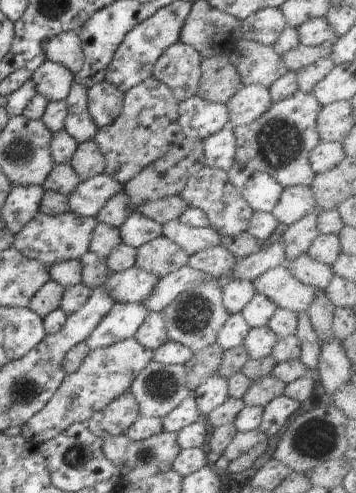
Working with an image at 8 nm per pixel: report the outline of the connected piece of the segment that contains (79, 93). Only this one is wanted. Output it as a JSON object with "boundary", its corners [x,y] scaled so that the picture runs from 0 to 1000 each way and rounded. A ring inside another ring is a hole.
{"boundary":[[[208,166],[199,183],[180,203],[188,215],[188,235],[180,247],[180,266],[199,274],[199,280],[225,292],[230,288],[261,286],[272,272],[275,256],[256,239],[247,221],[247,181]]]}

